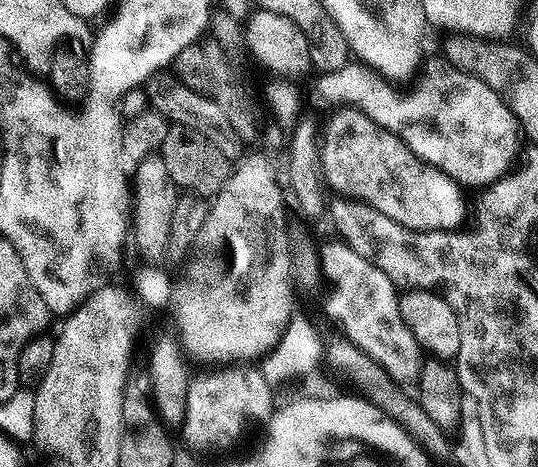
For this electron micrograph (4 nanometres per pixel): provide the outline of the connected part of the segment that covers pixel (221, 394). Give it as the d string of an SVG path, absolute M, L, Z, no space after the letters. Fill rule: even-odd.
M217 368L212 372L202 378L194 377L188 383L185 421L179 427L179 434L193 450L229 450L236 444L245 422L252 418L268 419L275 409L270 383L260 369Z

